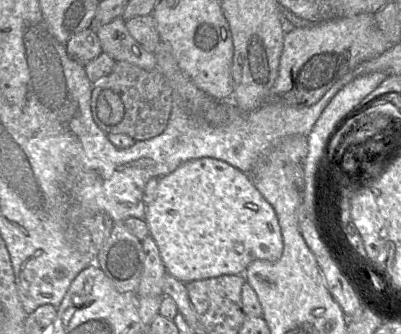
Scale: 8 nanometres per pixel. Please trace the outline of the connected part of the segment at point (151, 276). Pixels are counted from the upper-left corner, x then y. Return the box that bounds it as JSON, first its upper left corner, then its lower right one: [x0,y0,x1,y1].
[137,235,167,297]

